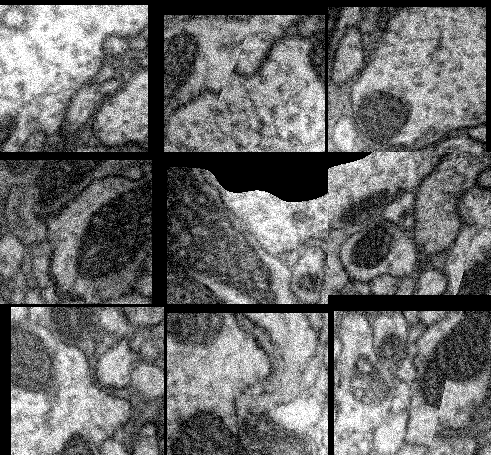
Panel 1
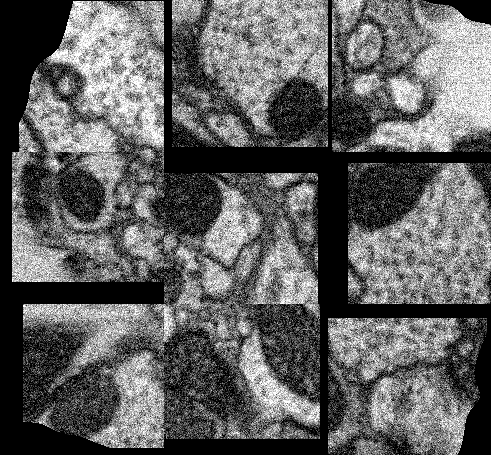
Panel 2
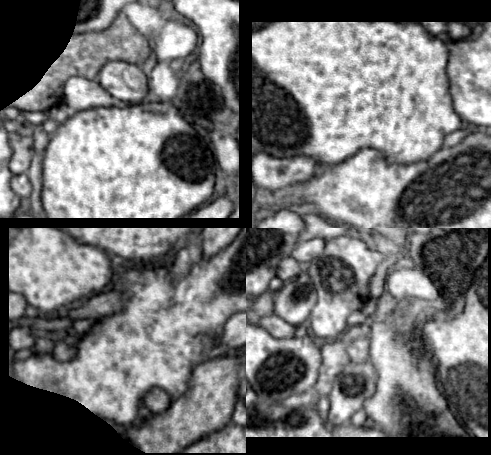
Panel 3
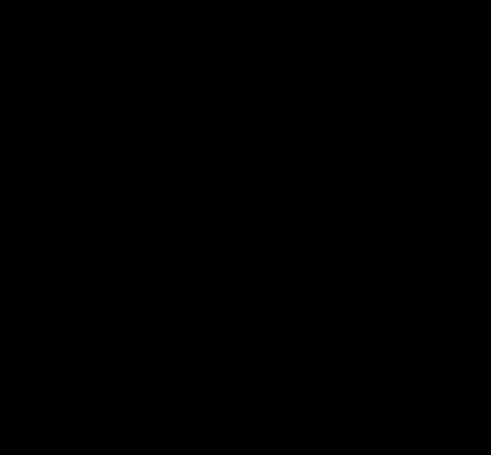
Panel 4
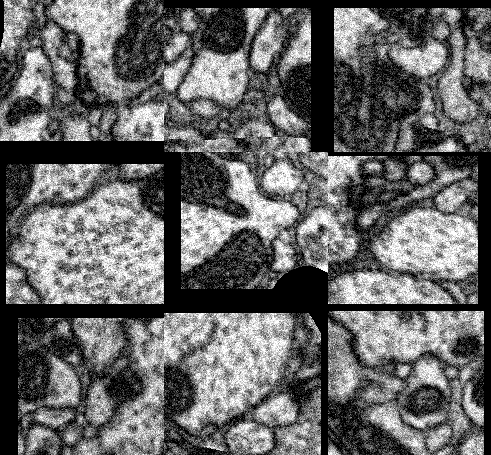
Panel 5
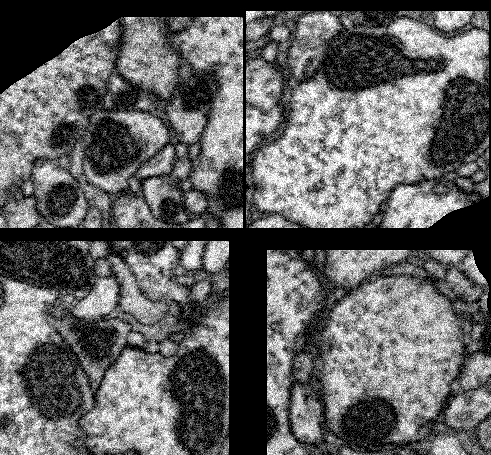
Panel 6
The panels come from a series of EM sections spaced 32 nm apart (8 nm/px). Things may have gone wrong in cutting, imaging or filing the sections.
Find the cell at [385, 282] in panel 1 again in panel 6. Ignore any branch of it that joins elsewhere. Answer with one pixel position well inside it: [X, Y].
[160, 165]

